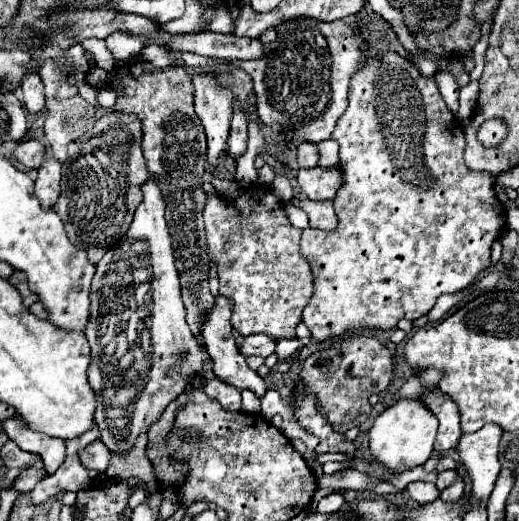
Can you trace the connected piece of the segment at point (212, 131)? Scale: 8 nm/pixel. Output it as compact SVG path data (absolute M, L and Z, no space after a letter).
M196 75L194 83L194 103L196 115L204 125L208 139L208 163L218 165L222 153L228 151L228 133L232 121L232 93L218 87L214 75Z

